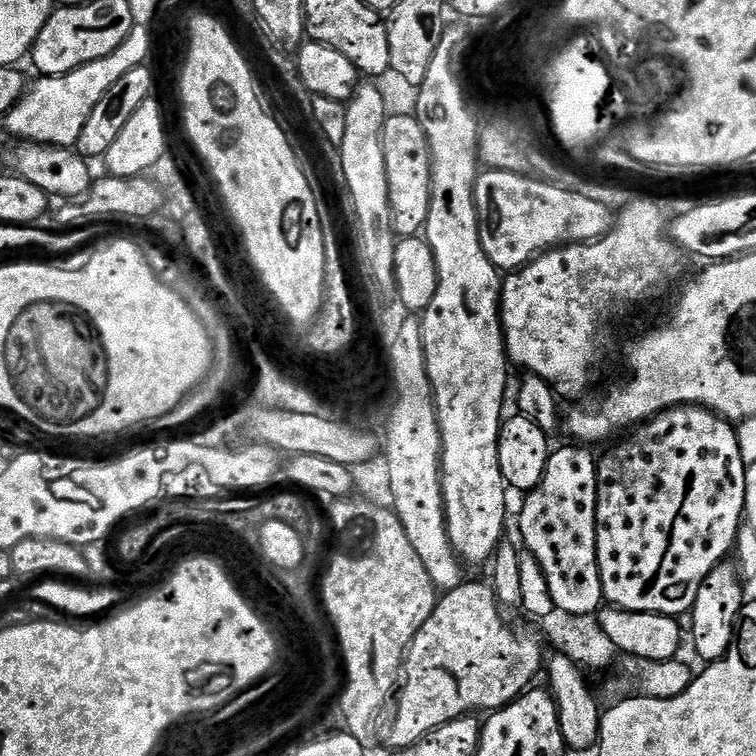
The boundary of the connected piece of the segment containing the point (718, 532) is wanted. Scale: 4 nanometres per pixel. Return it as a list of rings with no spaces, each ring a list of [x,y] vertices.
[[[681,406],[665,408],[657,416],[645,420],[617,448],[612,448],[603,457],[599,457],[596,473],[598,474],[598,510],[596,511],[596,545],[598,546],[598,570],[602,578],[602,590],[605,601],[613,608],[625,608],[627,612],[653,612],[659,616],[677,618],[691,613],[694,598],[702,582],[714,570],[714,566],[725,563],[736,546],[736,535],[740,533],[745,519],[744,503],[746,502],[746,474],[748,473],[739,449],[737,429],[724,417],[716,415],[708,408]]]

